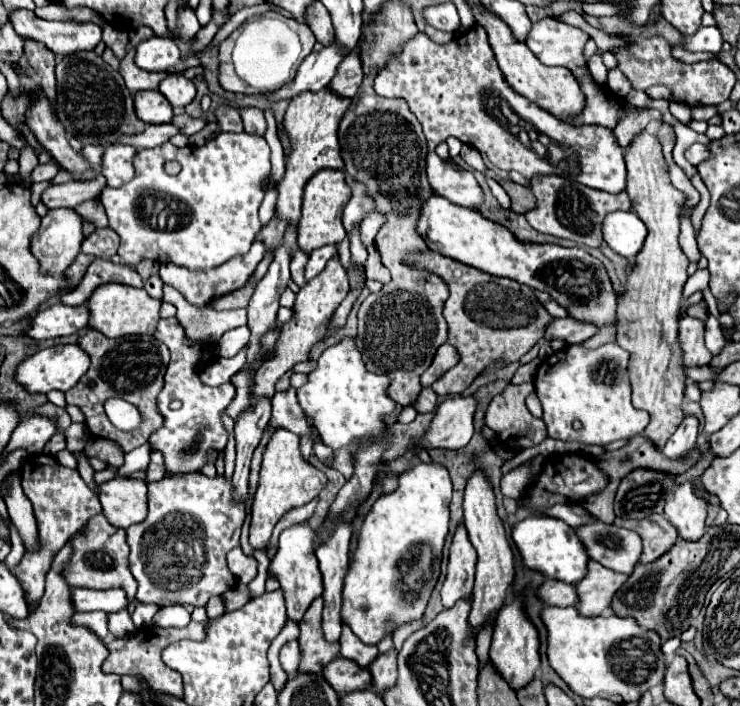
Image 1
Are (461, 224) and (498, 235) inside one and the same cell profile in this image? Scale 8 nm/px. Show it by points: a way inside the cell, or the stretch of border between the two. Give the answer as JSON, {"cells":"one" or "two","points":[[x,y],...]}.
{"cells":"one","points":[[480,232]]}

